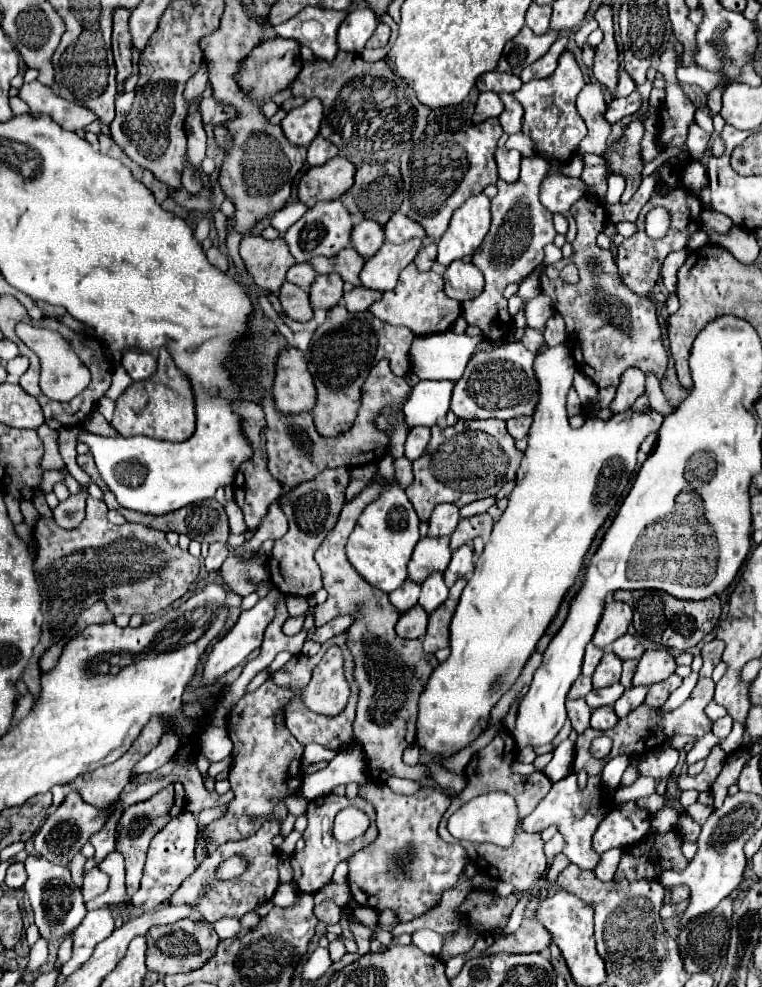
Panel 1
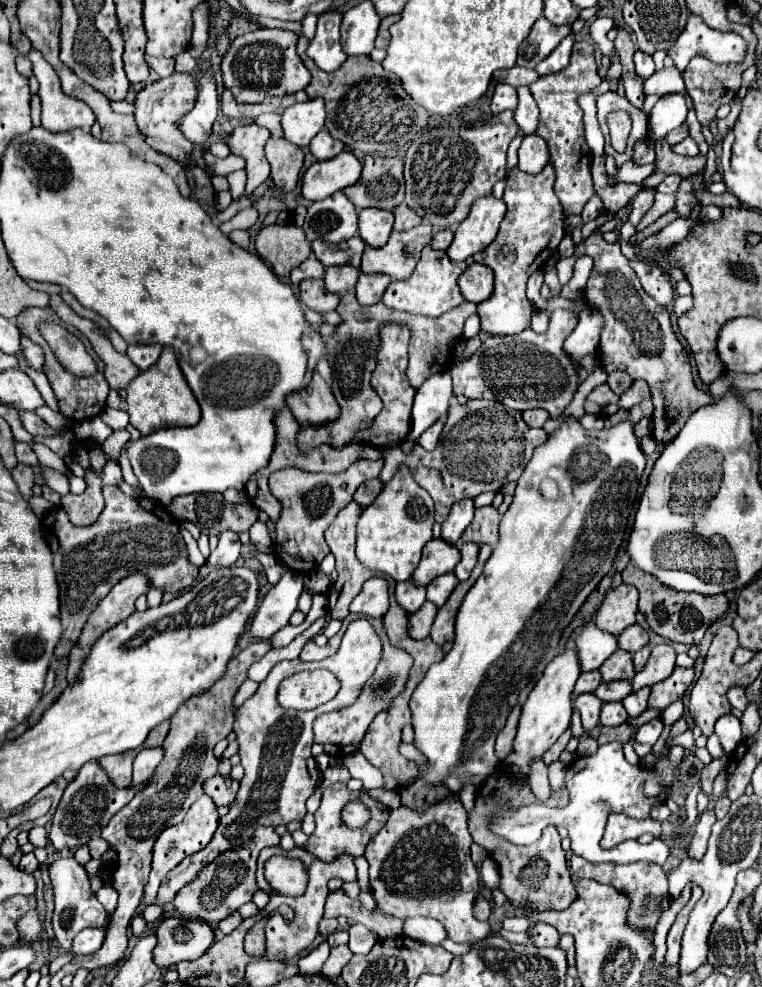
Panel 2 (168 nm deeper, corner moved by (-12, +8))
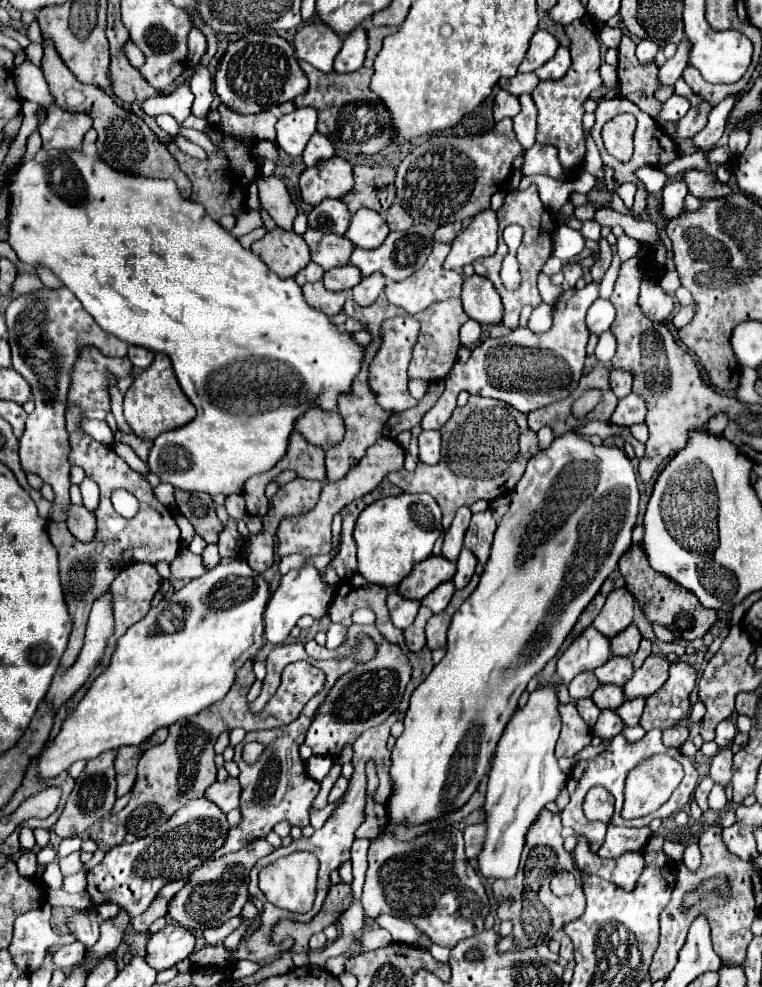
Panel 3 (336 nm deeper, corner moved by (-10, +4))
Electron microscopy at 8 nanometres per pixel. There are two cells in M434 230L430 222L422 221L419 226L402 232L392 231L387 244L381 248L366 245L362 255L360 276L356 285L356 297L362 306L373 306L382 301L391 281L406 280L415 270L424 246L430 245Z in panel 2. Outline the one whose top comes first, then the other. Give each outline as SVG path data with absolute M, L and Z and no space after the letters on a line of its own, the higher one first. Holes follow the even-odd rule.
M422 221L419 226L402 232L392 231L387 244L381 248L373 248L366 245L362 255L360 273L387 274L392 281L406 280L415 270L424 246L430 245L434 230L430 222Z
M360 273L355 289L359 304L362 304L362 306L378 304L382 301L391 281L391 277L387 274Z

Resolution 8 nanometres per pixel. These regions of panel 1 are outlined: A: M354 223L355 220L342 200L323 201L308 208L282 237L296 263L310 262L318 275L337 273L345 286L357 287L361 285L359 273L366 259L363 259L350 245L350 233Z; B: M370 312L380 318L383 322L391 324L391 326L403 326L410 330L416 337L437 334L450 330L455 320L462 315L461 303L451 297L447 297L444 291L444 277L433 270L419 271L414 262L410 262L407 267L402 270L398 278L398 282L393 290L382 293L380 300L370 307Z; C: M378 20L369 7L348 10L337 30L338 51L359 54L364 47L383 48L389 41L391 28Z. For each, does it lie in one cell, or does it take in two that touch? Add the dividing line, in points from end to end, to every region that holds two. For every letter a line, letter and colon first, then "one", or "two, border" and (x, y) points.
A: two, border (350, 245), (343, 247), (333, 256), (318, 255), (314, 256), (310, 261)
B: one
C: two, border (378, 21), (374, 32), (365, 43), (366, 46)

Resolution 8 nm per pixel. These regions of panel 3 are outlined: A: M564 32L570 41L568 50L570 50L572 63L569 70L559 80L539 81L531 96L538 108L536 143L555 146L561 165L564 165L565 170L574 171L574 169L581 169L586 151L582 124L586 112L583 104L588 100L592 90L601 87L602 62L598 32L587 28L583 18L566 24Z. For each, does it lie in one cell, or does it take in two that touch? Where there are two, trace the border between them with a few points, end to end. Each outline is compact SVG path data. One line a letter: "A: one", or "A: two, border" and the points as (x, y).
A: one

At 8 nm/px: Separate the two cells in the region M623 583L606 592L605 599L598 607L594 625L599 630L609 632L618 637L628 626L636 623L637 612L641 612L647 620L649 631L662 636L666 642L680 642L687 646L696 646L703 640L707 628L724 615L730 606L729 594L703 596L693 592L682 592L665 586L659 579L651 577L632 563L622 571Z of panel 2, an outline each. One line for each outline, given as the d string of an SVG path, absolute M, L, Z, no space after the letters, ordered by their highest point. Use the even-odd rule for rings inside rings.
M632 563L622 571L623 583L634 586L639 592L638 611L645 616L649 631L662 636L666 642L680 642L687 646L696 646L703 640L707 628L724 615L730 606L729 594L703 596L693 592L682 592L665 586L659 579L651 577Z
M622 583L606 592L598 607L594 625L599 630L618 637L628 626L636 623L639 592L634 586Z

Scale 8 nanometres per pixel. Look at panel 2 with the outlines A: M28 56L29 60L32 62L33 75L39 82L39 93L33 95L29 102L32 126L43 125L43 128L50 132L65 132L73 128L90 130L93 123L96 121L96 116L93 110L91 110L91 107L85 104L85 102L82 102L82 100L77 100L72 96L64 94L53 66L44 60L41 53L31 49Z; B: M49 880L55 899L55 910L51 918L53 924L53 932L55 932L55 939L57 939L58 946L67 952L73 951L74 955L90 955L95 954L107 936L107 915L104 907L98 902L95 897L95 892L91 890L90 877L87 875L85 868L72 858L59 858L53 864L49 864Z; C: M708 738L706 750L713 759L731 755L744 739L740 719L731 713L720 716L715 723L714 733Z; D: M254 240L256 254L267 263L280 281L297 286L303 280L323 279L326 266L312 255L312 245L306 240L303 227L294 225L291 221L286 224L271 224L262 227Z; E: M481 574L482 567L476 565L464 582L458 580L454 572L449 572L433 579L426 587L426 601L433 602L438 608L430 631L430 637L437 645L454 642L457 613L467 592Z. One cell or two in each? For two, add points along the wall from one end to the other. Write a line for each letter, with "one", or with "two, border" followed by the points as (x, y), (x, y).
A: two, border (38, 94), (41, 105), (39, 114), (41, 124)
B: two, border (106, 924), (85, 927), (72, 940), (72, 950)
C: two, border (713, 733), (718, 738), (721, 748), (728, 755)
D: two, border (311, 254), (290, 272), (289, 281)
E: two, border (459, 580), (446, 602), (438, 609)

